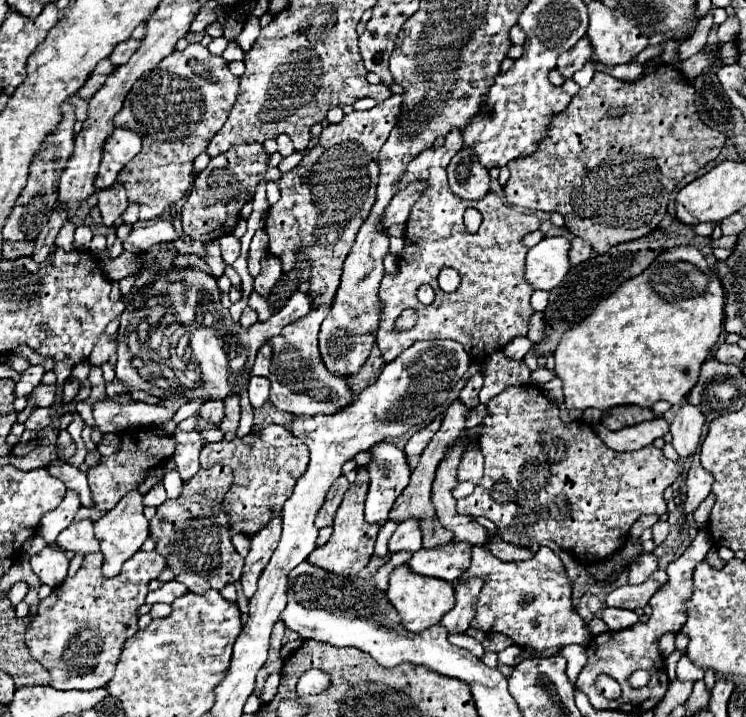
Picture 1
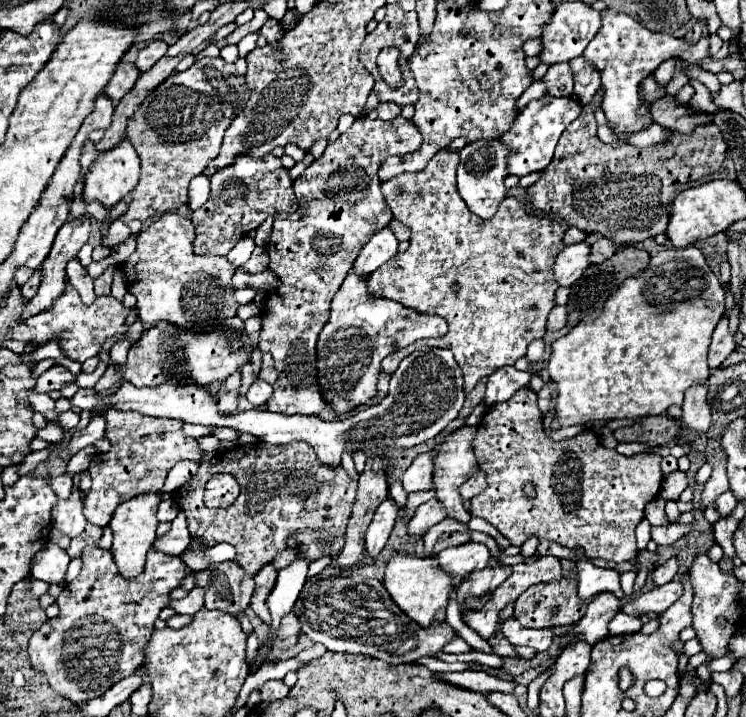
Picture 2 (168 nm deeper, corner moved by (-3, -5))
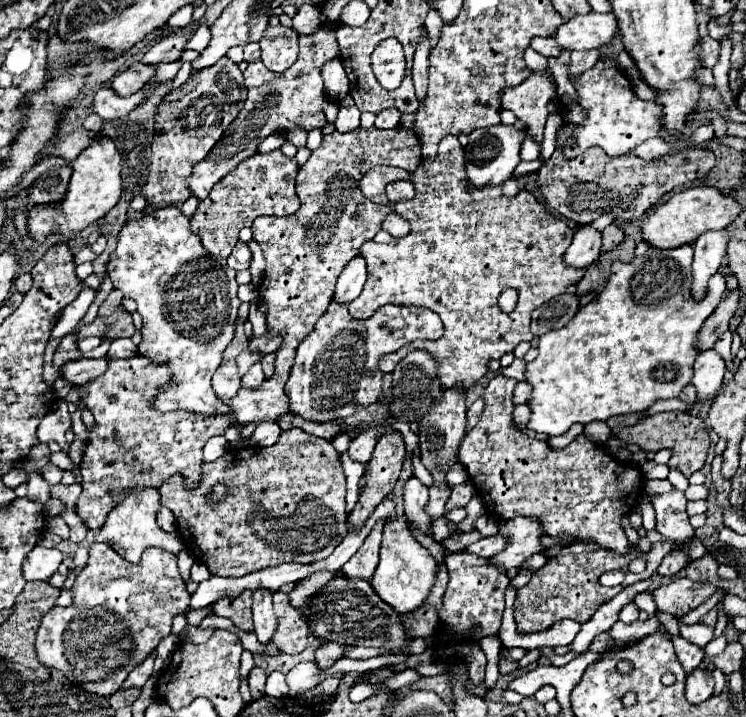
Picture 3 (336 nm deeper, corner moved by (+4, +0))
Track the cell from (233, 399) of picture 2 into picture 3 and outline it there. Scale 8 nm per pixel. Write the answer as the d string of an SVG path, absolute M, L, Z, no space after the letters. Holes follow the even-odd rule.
M225 360L213 376L213 390L217 398L227 400L233 398L239 392L239 388L241 388L241 376L237 372L237 362Z

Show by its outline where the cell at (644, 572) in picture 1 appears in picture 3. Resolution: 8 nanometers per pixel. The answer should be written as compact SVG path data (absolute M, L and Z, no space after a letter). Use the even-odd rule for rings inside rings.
M673 550L673 554L667 554L659 566L659 574L661 576L675 576L679 570L687 568L691 564L689 558L685 558L685 554L681 554L681 550Z

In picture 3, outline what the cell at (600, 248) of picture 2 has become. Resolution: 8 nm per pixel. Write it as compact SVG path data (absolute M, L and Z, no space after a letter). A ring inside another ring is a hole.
M615 224L607 226L607 228L603 230L603 250L605 250L605 252L607 252L607 250L613 250L619 242L623 242L623 238L625 238L625 232L623 232L619 226L615 226Z

